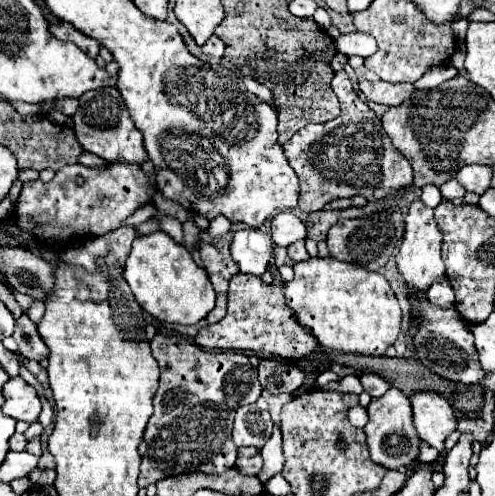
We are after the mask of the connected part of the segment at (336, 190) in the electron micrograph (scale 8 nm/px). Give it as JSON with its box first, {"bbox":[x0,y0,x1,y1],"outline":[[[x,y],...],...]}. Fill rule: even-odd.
{"bbox":[283,71,413,215],"outline":[[[337,71],[333,77],[333,91],[341,103],[341,113],[339,117],[321,123],[321,125],[307,125],[305,129],[299,129],[285,145],[283,145],[283,153],[289,161],[289,165],[295,169],[297,177],[299,177],[299,185],[301,185],[301,193],[299,193],[299,209],[309,215],[315,211],[321,211],[325,207],[325,203],[333,201],[333,199],[341,199],[341,197],[355,197],[357,193],[363,195],[367,201],[375,201],[381,199],[385,195],[391,193],[405,193],[413,181],[413,169],[411,163],[399,153],[399,149],[395,149],[395,145],[391,143],[391,139],[387,137],[387,133],[381,127],[381,119],[375,115],[375,111],[371,111],[355,93],[351,79],[347,77],[345,71]]]}

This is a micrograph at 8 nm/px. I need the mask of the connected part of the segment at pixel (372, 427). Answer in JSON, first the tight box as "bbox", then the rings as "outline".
{"bbox":[365,387,419,469],"outline":[[[391,387],[383,397],[371,399],[367,405],[369,413],[369,423],[365,425],[365,435],[367,435],[367,445],[371,451],[371,459],[387,469],[399,469],[407,467],[415,461],[415,453],[419,451],[419,439],[417,431],[411,421],[411,403],[409,399],[395,387]]]}

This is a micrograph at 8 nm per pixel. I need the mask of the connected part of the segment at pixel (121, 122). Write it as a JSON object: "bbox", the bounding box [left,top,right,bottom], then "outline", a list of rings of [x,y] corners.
{"bbox":[73,87,147,163],"outline":[[[115,87],[97,89],[79,97],[79,109],[73,115],[75,121],[75,137],[83,145],[85,151],[99,155],[111,163],[137,163],[147,161],[147,151],[143,147],[143,135],[133,125],[129,111]]]}

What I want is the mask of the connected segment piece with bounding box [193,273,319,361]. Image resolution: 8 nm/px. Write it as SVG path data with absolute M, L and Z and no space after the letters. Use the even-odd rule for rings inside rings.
M237 273L229 281L227 315L219 323L201 327L193 341L205 349L257 351L261 355L273 355L287 361L307 359L319 349L319 341L305 327L299 325L293 309L287 305L283 289L275 285L265 285L261 277L245 273Z

